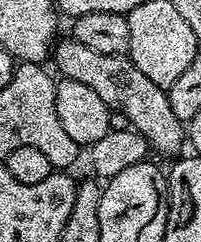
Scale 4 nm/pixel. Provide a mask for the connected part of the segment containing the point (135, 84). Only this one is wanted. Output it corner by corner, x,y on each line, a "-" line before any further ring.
67,38
59,39
55,43
52,49
52,64
58,67
59,77
84,82
84,86
96,90
96,94
104,98
111,112
128,114
130,127
146,139
151,153
159,152
162,156
174,158
183,151
184,121
176,118
176,110
172,110
167,89
156,86
156,82
151,82
142,71
136,70
129,55
100,54
89,46
84,46
84,42

